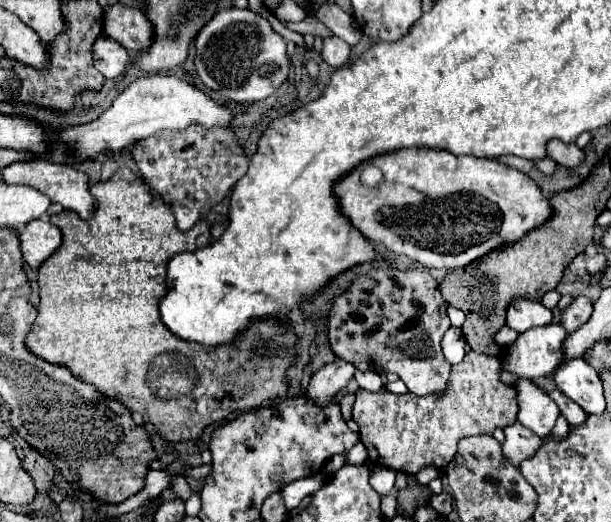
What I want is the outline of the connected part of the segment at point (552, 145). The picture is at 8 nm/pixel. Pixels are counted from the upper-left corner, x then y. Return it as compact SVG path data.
M551 139L547 141L547 157L551 157L557 165L577 167L585 155L575 143L563 143L559 139Z

